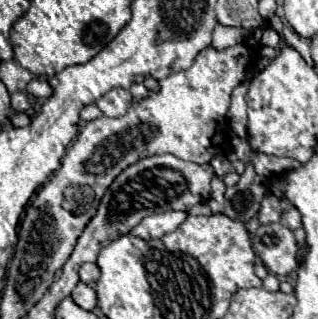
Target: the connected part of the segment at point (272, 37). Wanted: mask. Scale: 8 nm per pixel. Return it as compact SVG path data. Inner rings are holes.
M267 26L265 30L263 30L263 36L261 36L261 40L259 40L259 46L271 46L271 48L279 48L279 44L281 44L281 38L279 38L279 32L277 30L273 30L271 26Z

